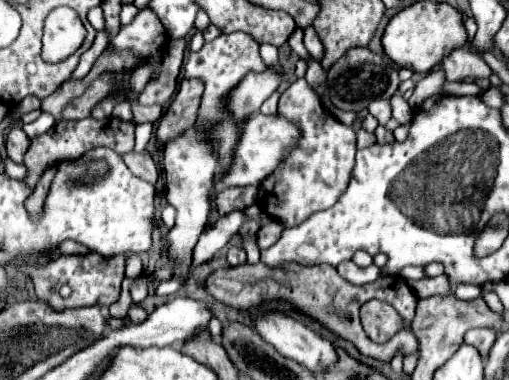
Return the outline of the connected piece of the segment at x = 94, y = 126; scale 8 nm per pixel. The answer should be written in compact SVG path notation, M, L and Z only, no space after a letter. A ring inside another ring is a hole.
M92 117L82 119L82 121L56 121L50 131L30 139L30 147L24 157L24 163L28 167L28 177L24 181L28 181L28 185L36 187L42 171L56 165L56 161L66 161L68 157L78 157L80 153L84 153L92 147L100 147L100 145L116 149L120 155L132 151L134 149L134 125L130 121L122 121L116 117L110 117L104 121L98 121Z

